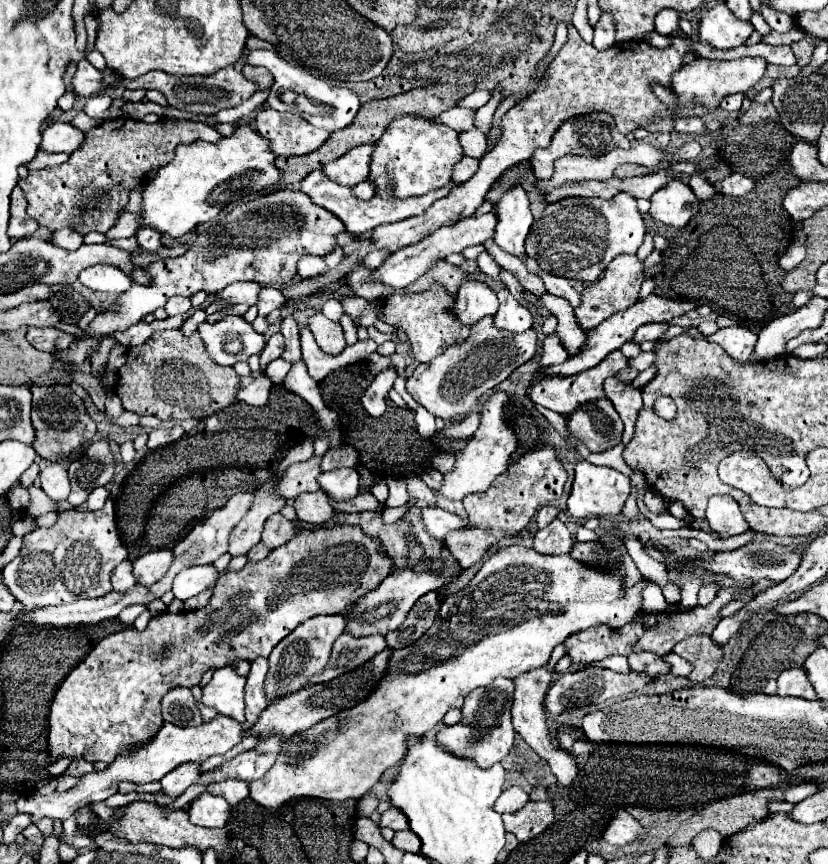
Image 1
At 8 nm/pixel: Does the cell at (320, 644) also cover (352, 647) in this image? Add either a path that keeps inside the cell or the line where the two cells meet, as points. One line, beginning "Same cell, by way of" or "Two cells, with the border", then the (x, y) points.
Two cells, with the border (307, 686), (308, 680), (311, 680), (311, 677), (323, 672), (327, 668), (334, 642), (345, 631)

